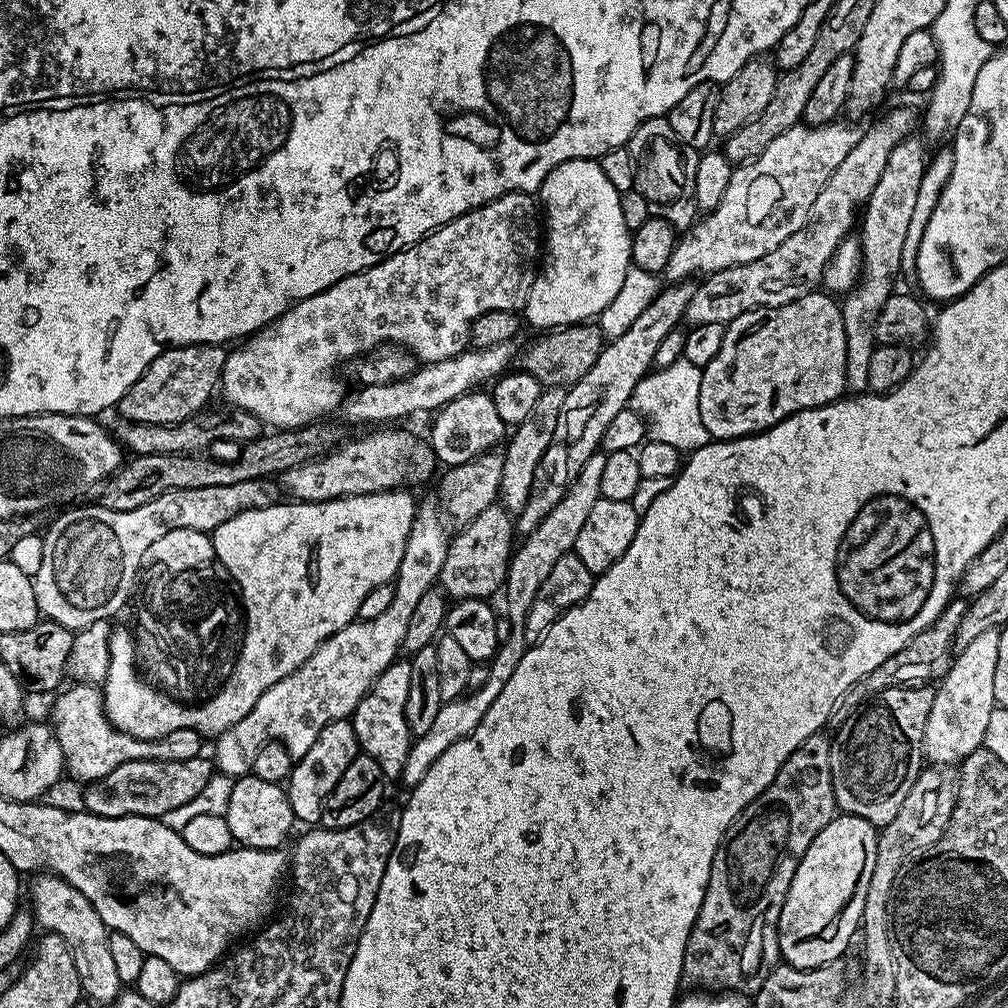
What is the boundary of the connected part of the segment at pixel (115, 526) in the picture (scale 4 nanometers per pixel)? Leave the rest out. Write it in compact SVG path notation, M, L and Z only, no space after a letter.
M271 479L251 480L250 482L234 482L234 486L205 486L202 490L174 490L146 502L146 506L138 506L138 510L110 510L99 502L88 504L85 508L72 508L64 512L43 533L44 549L38 566L38 574L32 585L38 598L41 617L54 621L73 630L90 627L98 619L107 620L114 617L115 612L124 608L124 603L134 596L132 587L144 564L147 548L162 538L169 530L202 530L213 532L222 522L230 522L238 514L246 510L258 510L277 503L276 488Z

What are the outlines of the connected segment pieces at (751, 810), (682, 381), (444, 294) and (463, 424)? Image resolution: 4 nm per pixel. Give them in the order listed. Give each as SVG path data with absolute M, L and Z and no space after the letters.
M817 734L806 738L790 758L778 770L774 782L754 798L734 818L726 830L710 870L710 882L698 910L698 918L690 930L682 962L682 980L692 990L711 990L716 994L755 994L766 978L777 967L780 955L780 915L802 854L810 850L810 842L832 817L837 815L834 798L834 782L830 774L830 750L832 740Z
M681 358L670 366L649 371L643 376L634 390L630 407L644 419L647 439L667 442L681 454L691 454L710 442L706 426L702 426L702 410L698 406L701 390L701 368Z
M508 192L505 196L500 196L496 200L482 205L480 208L475 208L458 218L454 218L448 224L437 228L436 231L429 232L417 244L411 244L410 247L402 249L401 252L396 252L393 256L388 256L380 264L375 264L373 268L368 268L364 272L342 278L334 286L330 286L310 298L299 300L297 304L293 304L279 318L273 320L268 327L261 328L259 332L253 332L243 343L236 346L241 346L241 348L231 349L228 352L224 373L220 375L219 391L221 393L224 391L224 396L229 400L229 405L232 408L241 408L250 414L254 414L265 425L272 424L268 426L271 426L273 429L287 430L290 428L303 428L307 424L327 417L324 416L327 412L335 413L339 409L342 401L345 399L346 391L344 392L339 378L336 377L336 367L339 364L346 363L347 360L349 362L355 361L357 358L363 357L365 354L373 352L375 348L385 344L400 345L401 348L405 348L408 353L411 353L420 364L442 362L448 358L454 358L460 352L465 351L469 347L468 335L470 334L470 326L482 314L486 314L490 310L510 310L511 312L516 312L523 309L526 298L530 294L530 286L536 280L538 261L541 259L541 256L542 216L538 211L537 201L526 192Z
M473 390L454 398L444 408L435 413L436 421L432 424L430 443L437 461L441 465L453 468L462 462L470 462L484 452L491 452L496 444L505 439L506 425L498 418L498 410L494 410L491 395L484 390Z

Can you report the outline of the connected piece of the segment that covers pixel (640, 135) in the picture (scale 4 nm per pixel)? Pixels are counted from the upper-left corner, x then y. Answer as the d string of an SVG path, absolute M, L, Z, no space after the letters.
M662 116L642 122L626 147L630 158L634 158L634 190L646 198L648 215L662 218L678 234L689 231L698 219L694 173L698 171L701 153L677 140L670 122Z

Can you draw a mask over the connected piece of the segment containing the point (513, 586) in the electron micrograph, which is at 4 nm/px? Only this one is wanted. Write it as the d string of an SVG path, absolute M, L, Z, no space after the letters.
M596 451L586 462L586 466L582 466L578 478L574 478L574 482L570 486L570 490L566 490L562 502L558 502L546 514L546 518L542 518L542 522L538 522L535 530L523 537L524 545L521 548L519 545L513 551L508 562L508 576L504 580L502 589L503 595L508 595L506 615L513 626L513 632L510 634L510 638L506 642L502 642L496 649L496 653L492 655L491 661L487 665L489 678L486 684L471 694L461 696L458 700L450 700L441 704L438 715L430 725L430 730L426 730L426 734L413 739L410 754L406 754L406 766L398 777L399 783L405 784L405 789L415 788L418 782L422 782L426 770L430 770L430 766L434 766L434 762L438 762L438 758L442 758L442 754L446 754L446 750L450 750L450 746L454 746L454 742L469 736L474 730L474 726L478 726L478 722L482 722L482 718L486 718L486 710L490 710L490 706L494 706L494 701L497 700L498 694L502 694L506 682L510 682L510 674L514 674L514 670L518 670L518 662L522 662L526 651L524 638L526 614L530 610L542 582L546 582L546 578L550 576L550 570L554 570L558 558L562 558L562 554L575 549L578 533L586 523L590 509L593 508L594 502L601 499L599 490L606 460L603 451Z

